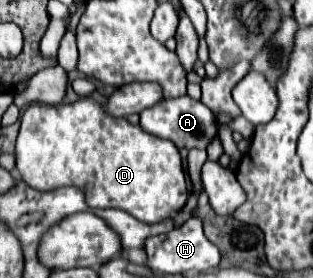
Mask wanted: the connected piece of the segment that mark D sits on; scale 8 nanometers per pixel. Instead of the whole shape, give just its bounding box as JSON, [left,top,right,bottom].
[16,98,188,224]

